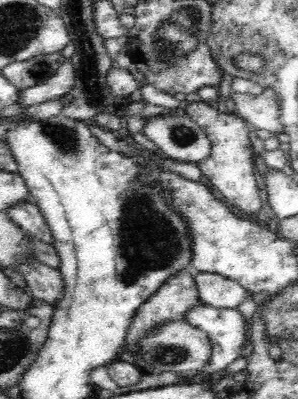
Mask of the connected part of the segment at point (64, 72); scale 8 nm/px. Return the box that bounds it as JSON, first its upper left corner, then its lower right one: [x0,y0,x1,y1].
[22,59,77,106]

